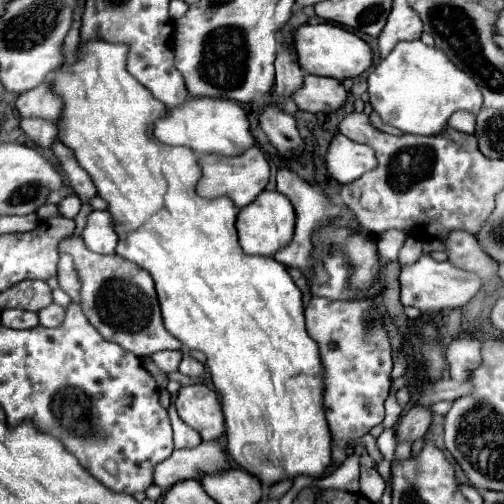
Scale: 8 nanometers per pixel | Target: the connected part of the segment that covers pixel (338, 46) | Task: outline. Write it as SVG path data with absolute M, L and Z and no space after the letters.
M326 22L304 24L298 30L294 30L294 50L298 64L306 74L330 76L336 80L360 76L370 66L372 60L372 50L362 38L358 38L356 34L348 32L338 24L326 24Z

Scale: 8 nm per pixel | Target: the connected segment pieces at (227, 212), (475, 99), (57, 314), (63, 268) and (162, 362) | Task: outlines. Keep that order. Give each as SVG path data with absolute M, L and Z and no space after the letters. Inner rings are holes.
M88 42L82 48L76 50L76 62L72 64L72 68L66 68L66 64L58 70L56 78L52 80L54 90L62 96L64 100L64 110L62 110L62 122L58 124L60 128L60 138L66 146L70 146L76 152L76 160L78 164L90 174L98 196L104 198L108 202L108 210L114 216L114 224L116 224L116 232L118 232L118 248L116 254L120 254L122 258L138 264L140 268L148 270L154 278L156 284L156 292L158 292L158 302L162 308L162 318L164 318L164 326L166 330L176 336L178 340L182 340L182 344L186 348L194 348L206 354L208 362L208 370L212 374L212 382L220 394L220 402L222 402L222 410L224 410L224 418L226 418L226 440L228 440L228 454L232 456L234 462L238 462L240 468L244 468L246 472L252 470L252 474L262 482L264 488L274 486L282 480L294 480L296 476L310 476L312 480L322 478L324 470L330 466L332 460L332 444L330 444L330 430L328 430L328 422L326 422L326 410L324 410L324 368L322 368L322 360L320 360L320 352L318 352L318 344L308 336L306 326L304 326L304 306L302 306L302 292L298 290L298 286L292 282L290 274L286 272L284 266L280 266L280 262L276 262L274 258L266 258L266 256L248 256L244 254L242 246L238 244L238 236L236 236L236 214L238 208L226 200L222 196L222 200L204 200L200 196L196 196L194 192L194 184L200 178L200 166L198 166L198 158L190 148L182 148L182 146L168 146L160 140L156 140L156 136L152 134L152 124L158 116L162 116L166 112L166 106L160 104L160 100L156 100L144 86L140 86L128 72L126 72L126 52L128 48L122 44L110 44L110 42ZM248 450L262 450L262 456L248 456Z
M414 40L414 42L404 42L404 44L396 44L396 48L368 74L368 96L370 96L370 104L374 108L374 112L380 116L380 120L388 126L394 126L406 134L420 134L420 136L436 136L436 132L444 132L448 118L458 112L470 112L476 114L482 108L482 92L476 86L476 82L466 74L460 72L460 68L456 68L448 56L444 56L444 52L440 52L438 48L430 48L426 46L422 40Z
M50 304L48 308L42 308L42 310L38 312L38 316L40 316L40 324L42 324L42 326L46 326L46 328L56 328L56 326L60 326L60 324L64 322L66 310L60 308L58 304Z
M60 254L58 284L74 302L80 302L80 278L78 278L78 272L74 268L74 260L70 254Z
M166 350L166 352L158 352L156 356L152 356L152 360L154 360L154 364L160 370L164 370L166 374L170 374L170 372L176 372L178 370L178 364L180 364L182 356L184 356L182 350L174 350L174 352Z

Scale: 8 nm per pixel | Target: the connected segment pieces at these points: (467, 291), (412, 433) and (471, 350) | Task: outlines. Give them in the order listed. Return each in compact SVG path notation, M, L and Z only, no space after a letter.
M424 254L416 264L402 268L400 286L402 286L402 304L404 306L414 306L424 314L436 314L440 310L462 308L464 304L468 304L480 292L480 288L484 286L484 280L474 272L456 268L448 260L436 262L428 254Z
M412 406L404 416L402 420L398 422L398 428L396 428L396 440L418 440L422 438L428 428L432 424L432 412L428 406Z
M466 334L462 338L456 338L446 352L446 360L450 364L450 376L452 380L464 382L470 378L470 374L482 364L482 356L480 356L480 342Z

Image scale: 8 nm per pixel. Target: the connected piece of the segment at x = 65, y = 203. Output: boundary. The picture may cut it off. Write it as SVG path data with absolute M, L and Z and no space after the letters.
M66 196L60 204L58 204L58 210L64 218L76 218L76 214L80 212L80 198L78 196Z

